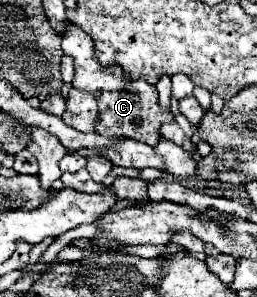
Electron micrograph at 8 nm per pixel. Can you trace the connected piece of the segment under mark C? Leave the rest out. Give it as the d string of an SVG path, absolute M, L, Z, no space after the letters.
M74 23L66 25L66 31L62 35L62 51L64 55L74 59L76 75L72 79L72 87L80 91L90 91L100 107L100 123L96 125L96 133L104 137L130 137L142 143L156 143L160 139L160 125L166 121L172 121L174 117L160 109L158 105L158 91L146 83L146 81L128 81L120 67L100 67L96 55L94 55L94 43L90 35L86 35L80 27Z

